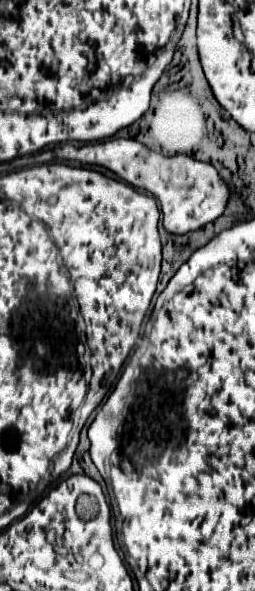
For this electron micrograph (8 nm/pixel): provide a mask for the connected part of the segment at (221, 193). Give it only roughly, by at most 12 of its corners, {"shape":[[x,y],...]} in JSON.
{"shape":[[131,138],[57,160],[103,166],[151,192],[163,226],[187,234],[217,220],[231,196],[215,166],[165,158]]}

